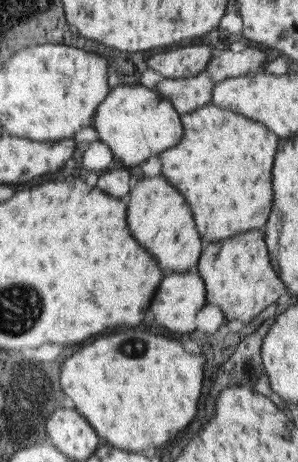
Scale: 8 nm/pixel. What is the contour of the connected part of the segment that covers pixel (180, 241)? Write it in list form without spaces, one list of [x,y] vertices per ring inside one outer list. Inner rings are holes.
[[[162,176],[147,177],[130,190],[128,202],[128,228],[132,236],[142,244],[158,262],[164,272],[188,272],[199,261],[202,248],[200,234],[194,226],[190,206],[178,194],[170,182]]]

